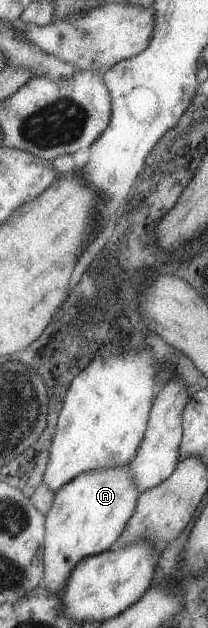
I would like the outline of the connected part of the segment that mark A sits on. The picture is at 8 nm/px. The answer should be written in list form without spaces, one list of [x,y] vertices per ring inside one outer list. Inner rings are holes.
[[[128,463],[78,473],[56,489],[52,505],[44,513],[42,579],[47,591],[60,593],[67,576],[80,559],[112,547],[131,517],[139,494]]]

